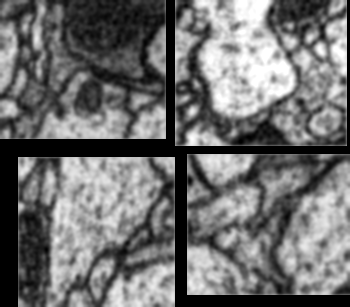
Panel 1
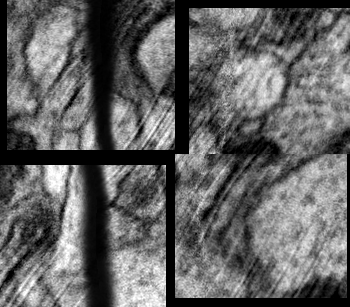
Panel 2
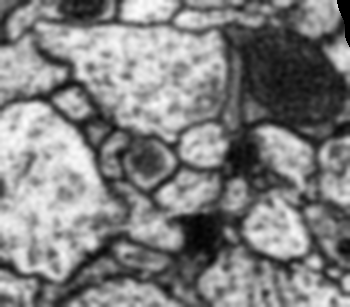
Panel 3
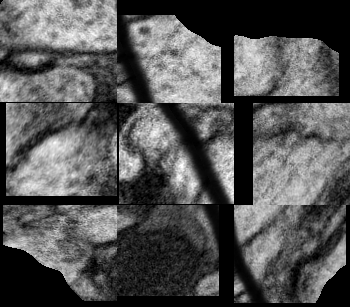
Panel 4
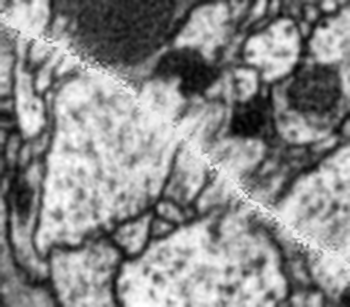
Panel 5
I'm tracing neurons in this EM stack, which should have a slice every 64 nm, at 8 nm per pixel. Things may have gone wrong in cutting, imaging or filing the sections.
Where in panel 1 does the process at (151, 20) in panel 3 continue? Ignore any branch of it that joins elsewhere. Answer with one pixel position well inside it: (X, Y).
(48, 189)

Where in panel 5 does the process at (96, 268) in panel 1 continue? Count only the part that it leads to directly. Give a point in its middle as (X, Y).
(133, 236)

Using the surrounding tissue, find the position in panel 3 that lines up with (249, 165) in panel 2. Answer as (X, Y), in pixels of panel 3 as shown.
(176, 265)

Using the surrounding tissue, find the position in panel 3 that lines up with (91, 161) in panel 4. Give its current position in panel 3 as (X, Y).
(257, 212)

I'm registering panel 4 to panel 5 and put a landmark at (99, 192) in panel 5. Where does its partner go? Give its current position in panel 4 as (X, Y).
(269, 180)

